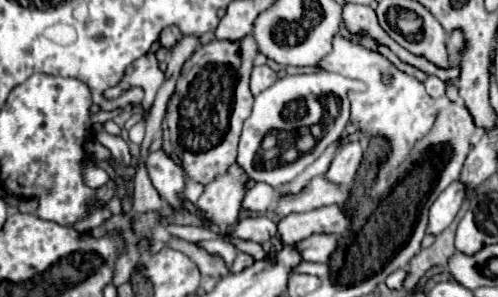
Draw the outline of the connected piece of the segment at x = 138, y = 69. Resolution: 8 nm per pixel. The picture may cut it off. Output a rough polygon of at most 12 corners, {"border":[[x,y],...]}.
{"border":[[154,53],[136,59],[116,87],[114,99],[131,87],[144,89],[142,107],[150,107],[164,83]]}

